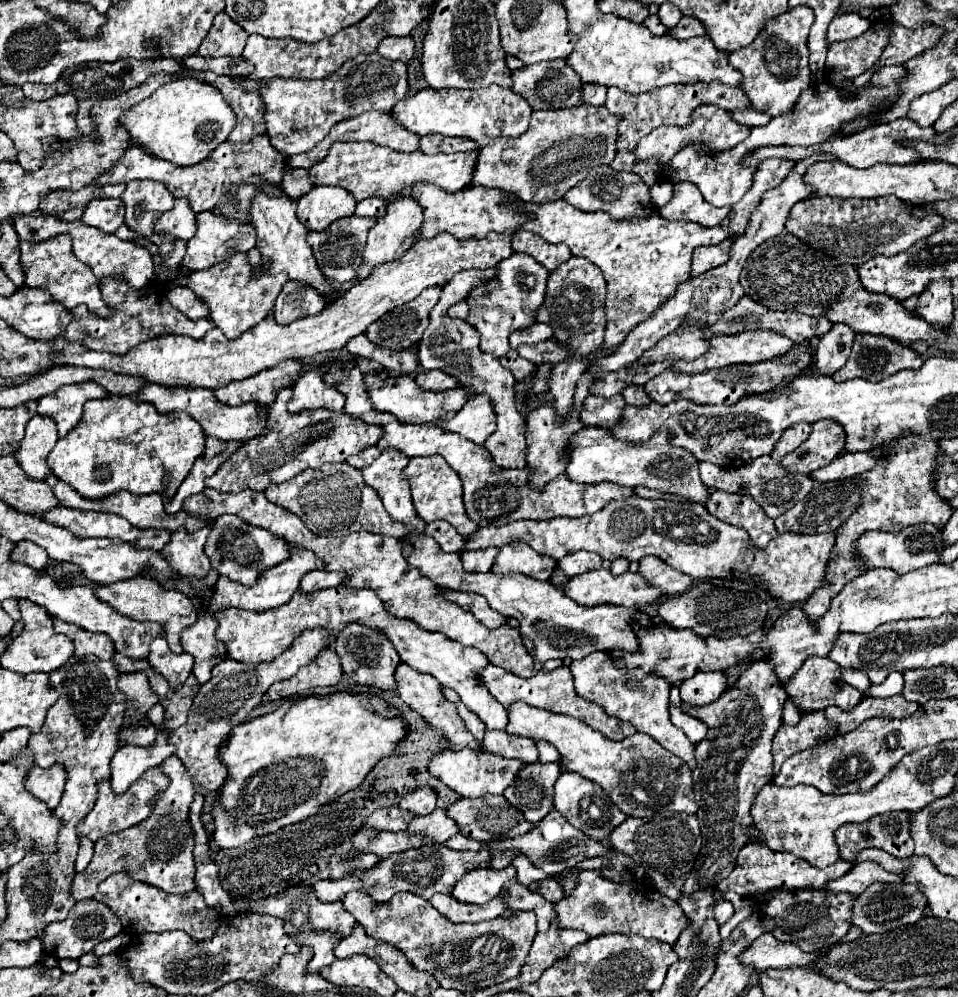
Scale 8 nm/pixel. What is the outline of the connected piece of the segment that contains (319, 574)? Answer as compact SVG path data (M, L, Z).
M314 570L308 572L302 582L300 582L300 590L304 592L312 592L312 590L320 590L320 588L334 588L342 584L342 574L340 572L322 572L322 570Z

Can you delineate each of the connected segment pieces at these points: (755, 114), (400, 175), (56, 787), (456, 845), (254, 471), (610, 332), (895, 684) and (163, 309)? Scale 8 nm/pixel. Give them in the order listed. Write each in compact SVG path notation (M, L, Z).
M746 108L744 112L732 112L732 118L736 120L736 122L740 122L740 124L744 124L744 126L748 126L748 128L754 128L754 126L764 126L766 122L770 122L772 118L770 116L766 116L766 114L762 114L762 112L758 112L756 108Z
M334 142L328 156L310 168L312 184L330 184L346 188L354 194L356 200L364 198L388 198L394 192L410 186L414 182L430 182L448 192L458 192L470 186L474 164L478 162L478 148L470 152L456 152L456 154L422 154L422 152L396 152L386 146L378 146L372 142Z
M56 764L50 768L48 780L44 780L44 776L40 776L40 774L38 774L38 778L42 778L42 780L38 780L38 798L44 800L50 810L54 810L60 802L62 792L64 792L66 770L60 764Z
M456 834L456 836L452 836L450 840L446 840L444 846L446 846L446 848L452 848L452 850L458 850L458 852L466 852L466 850L478 852L478 850L480 850L482 846L486 846L486 844L476 842L476 840L470 840L470 838L462 836L462 834Z
M286 388L278 392L278 398L274 406L268 412L270 426L266 428L264 436L258 436L250 440L248 444L242 444L222 468L210 480L206 480L208 488L236 494L246 488L264 492L268 484L282 484L306 468L320 468L322 464L330 462L344 462L348 456L362 452L366 446L374 446L378 442L378 436L382 430L378 426L362 426L358 422L352 424L350 432L346 430L344 424L344 412L332 412L332 410L316 410L316 412L300 412L300 414L290 414L286 410L286 404L292 398L292 388Z
M556 200L548 204L514 204L526 206L536 218L522 224L544 238L546 242L564 242L570 246L574 256L584 256L594 262L606 282L606 334L604 344L608 348L622 344L622 340L642 322L646 316L654 314L658 304L664 304L668 296L674 296L678 284L692 278L692 252L698 246L720 244L730 238L730 232L720 226L704 228L688 220L664 220L658 210L650 212L646 220L610 220L606 212L582 212L568 204L566 200Z
M890 672L890 676L884 680L884 684L870 684L868 696L896 696L904 688L904 678L900 672Z
M106 276L100 282L102 298L107 306L113 308L113 313L106 318L94 316L86 306L74 308L74 320L66 328L66 340L68 342L80 342L90 350L98 352L112 352L112 354L126 354L130 348L154 338L154 336L166 336L166 334L182 334L190 338L202 338L210 328L214 328L214 322L210 318L202 320L190 320L178 312L168 300L166 294L160 292L156 286L148 284L142 290L134 290L126 280L120 280L116 276Z

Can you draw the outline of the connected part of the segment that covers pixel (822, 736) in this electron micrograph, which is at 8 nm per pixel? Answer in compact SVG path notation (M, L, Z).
M810 712L802 716L798 726L782 724L774 736L774 774L780 772L782 762L792 754L812 748L832 736L836 736L836 728L826 720L824 712Z

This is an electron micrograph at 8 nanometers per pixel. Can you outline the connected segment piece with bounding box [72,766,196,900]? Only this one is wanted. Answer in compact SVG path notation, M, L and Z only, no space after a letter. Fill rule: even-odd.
M182 766L182 772L170 772L170 786L158 798L158 804L152 810L148 820L98 840L88 868L74 876L72 898L74 900L92 898L102 880L122 870L128 872L128 876L132 876L134 880L162 888L168 894L192 892L194 872L196 872L194 858L192 858L194 832L188 822L188 808L190 808L192 796L194 796L194 788L186 768Z

